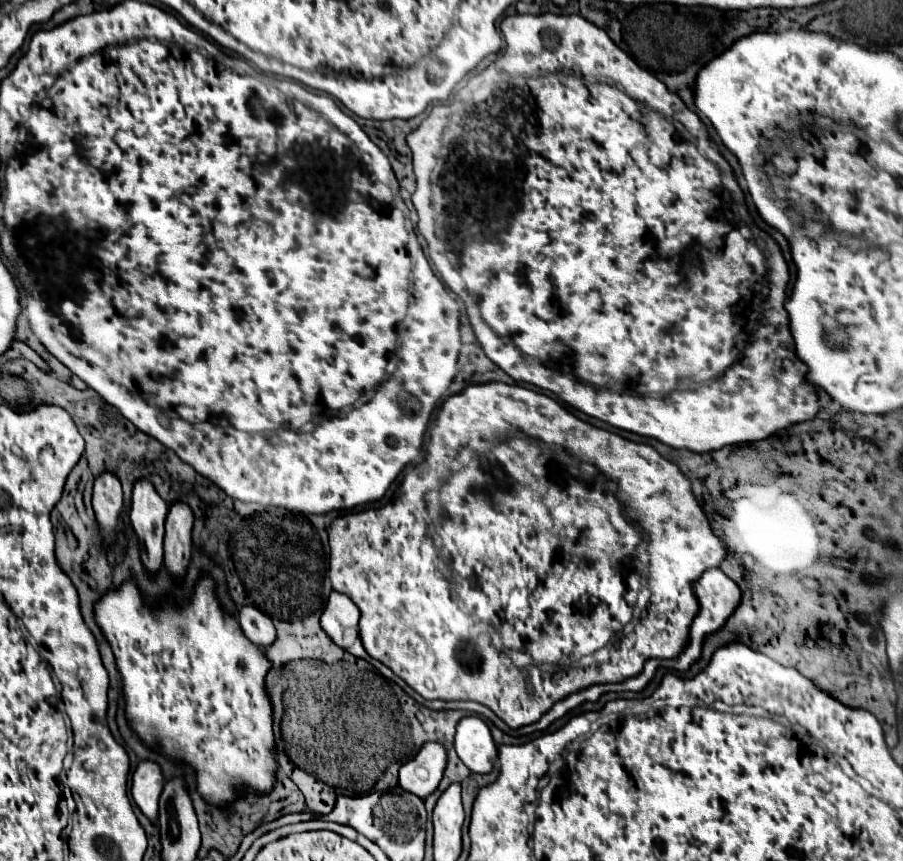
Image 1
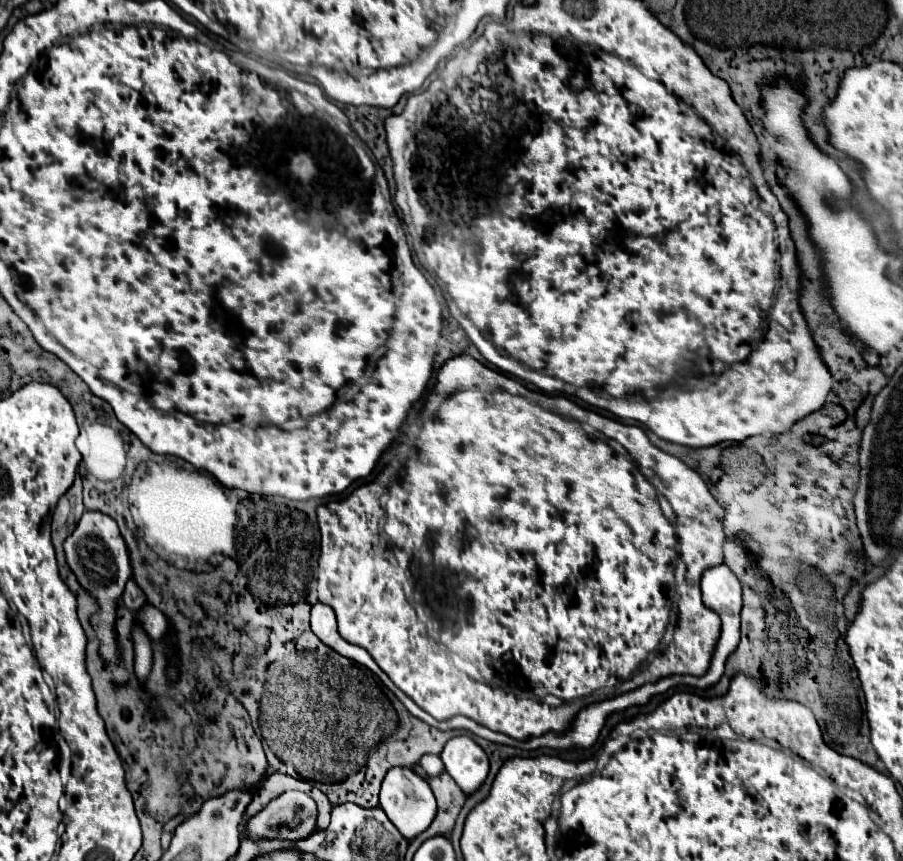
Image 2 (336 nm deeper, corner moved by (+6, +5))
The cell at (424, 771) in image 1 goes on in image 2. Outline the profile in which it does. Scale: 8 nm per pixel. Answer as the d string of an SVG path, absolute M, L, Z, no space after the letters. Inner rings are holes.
M397 766L391 768L381 784L381 794L379 794L379 806L385 810L385 814L389 816L389 820L399 828L399 832L411 840L417 834L421 834L431 820L435 818L435 796L433 790L429 786L429 782L425 778L421 778L413 768L405 768L405 766Z

